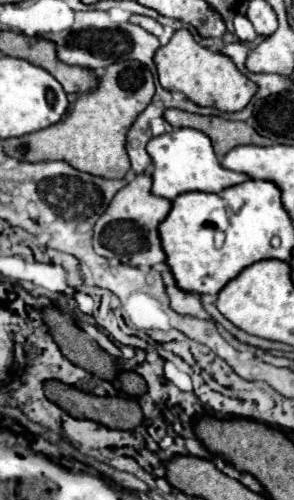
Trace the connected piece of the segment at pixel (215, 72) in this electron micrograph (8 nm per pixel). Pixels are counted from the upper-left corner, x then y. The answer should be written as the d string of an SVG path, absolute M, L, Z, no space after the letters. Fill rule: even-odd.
M176 30L166 46L160 46L154 54L154 64L158 68L158 82L170 92L182 92L188 100L198 106L212 106L220 112L238 112L256 94L256 84L250 82L238 68L220 52L210 52L196 44L190 32Z

